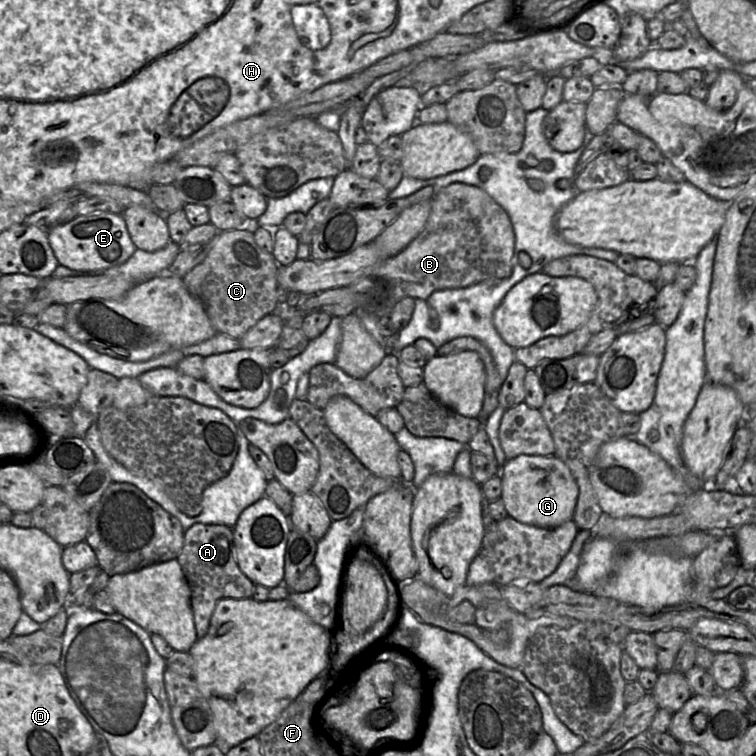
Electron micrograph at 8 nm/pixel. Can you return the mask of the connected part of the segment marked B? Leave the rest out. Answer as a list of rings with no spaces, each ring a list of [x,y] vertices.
[[[452,183],[438,189],[431,200],[428,221],[419,235],[399,254],[381,261],[367,276],[351,284],[357,309],[373,317],[388,317],[403,298],[426,299],[433,292],[465,288],[489,279],[509,278],[512,273],[515,236],[506,211],[484,190],[464,183]]]

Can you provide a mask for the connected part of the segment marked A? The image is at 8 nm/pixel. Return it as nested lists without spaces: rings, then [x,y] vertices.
[[[220,524],[192,525],[184,533],[184,543],[177,557],[191,590],[196,636],[204,637],[216,603],[223,598],[251,598],[254,584],[239,569],[235,558],[232,528]]]

